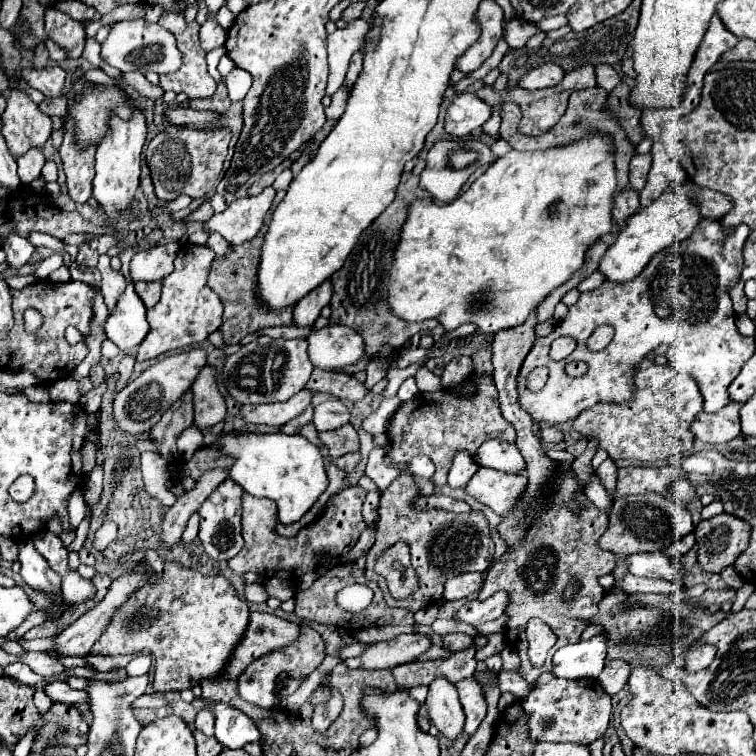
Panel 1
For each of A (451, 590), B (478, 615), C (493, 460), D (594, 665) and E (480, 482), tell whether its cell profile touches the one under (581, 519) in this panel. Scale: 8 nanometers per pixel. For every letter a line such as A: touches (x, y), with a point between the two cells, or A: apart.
A: touches (480, 588)
B: touches (496, 592)
C: touches (521, 456)
D: touches (559, 648)
E: touches (526, 488)

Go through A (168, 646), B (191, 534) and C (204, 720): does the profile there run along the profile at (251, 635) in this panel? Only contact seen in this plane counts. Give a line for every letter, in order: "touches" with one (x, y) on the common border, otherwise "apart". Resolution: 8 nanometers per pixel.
A: touches (237, 645)
B: apart
C: apart

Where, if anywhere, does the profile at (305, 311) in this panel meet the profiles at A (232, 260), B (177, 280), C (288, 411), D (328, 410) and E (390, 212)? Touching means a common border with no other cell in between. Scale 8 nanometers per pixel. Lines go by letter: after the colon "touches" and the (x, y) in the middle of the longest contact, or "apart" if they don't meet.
A: touches (292, 315)
B: apart
C: apart
D: apart
E: touches (330, 298)

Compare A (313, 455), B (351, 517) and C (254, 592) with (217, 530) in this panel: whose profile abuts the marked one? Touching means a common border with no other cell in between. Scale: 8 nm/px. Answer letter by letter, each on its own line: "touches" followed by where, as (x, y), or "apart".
A: touches (237, 484)
B: touches (240, 528)
C: apart

